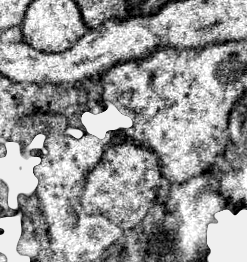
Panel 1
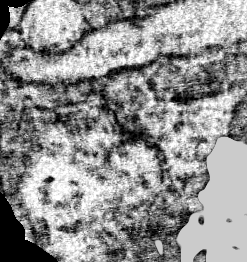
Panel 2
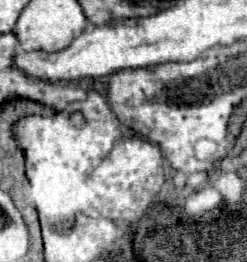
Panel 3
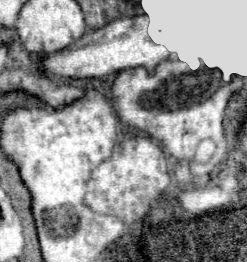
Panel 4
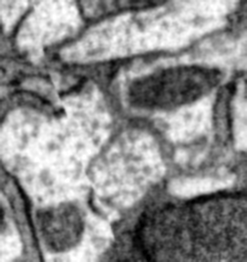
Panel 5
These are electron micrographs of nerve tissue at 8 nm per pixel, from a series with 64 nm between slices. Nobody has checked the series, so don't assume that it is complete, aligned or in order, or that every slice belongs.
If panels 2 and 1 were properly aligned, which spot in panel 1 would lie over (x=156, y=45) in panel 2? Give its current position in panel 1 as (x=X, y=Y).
(x=157, y=43)

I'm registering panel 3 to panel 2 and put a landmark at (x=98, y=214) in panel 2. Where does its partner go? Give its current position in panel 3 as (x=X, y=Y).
(x=94, y=216)

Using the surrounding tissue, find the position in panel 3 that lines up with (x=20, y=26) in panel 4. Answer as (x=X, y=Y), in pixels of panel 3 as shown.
(x=17, y=31)

